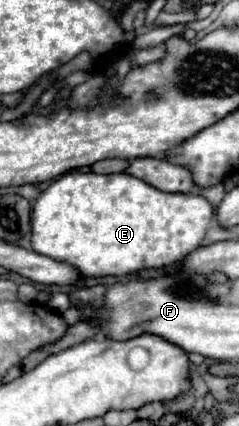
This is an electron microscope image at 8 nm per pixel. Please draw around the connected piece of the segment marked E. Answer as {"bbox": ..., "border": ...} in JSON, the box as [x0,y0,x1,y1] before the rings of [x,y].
{"bbox":[32,170,214,278],"border":[[[78,170],[76,172],[66,172],[60,178],[56,178],[34,202],[34,208],[32,208],[32,248],[38,254],[50,256],[50,258],[60,260],[60,262],[74,264],[88,278],[96,278],[96,276],[128,276],[128,274],[140,272],[140,270],[170,266],[170,264],[182,260],[192,250],[196,250],[200,246],[200,242],[204,240],[204,236],[206,236],[206,230],[208,230],[210,220],[212,220],[212,210],[214,210],[212,204],[204,196],[198,196],[198,194],[168,194],[168,192],[156,190],[154,186],[150,186],[144,180],[140,180],[136,176],[130,176],[126,172],[108,174],[108,176],[102,176],[102,174],[96,174],[96,172],[78,172]]]}

